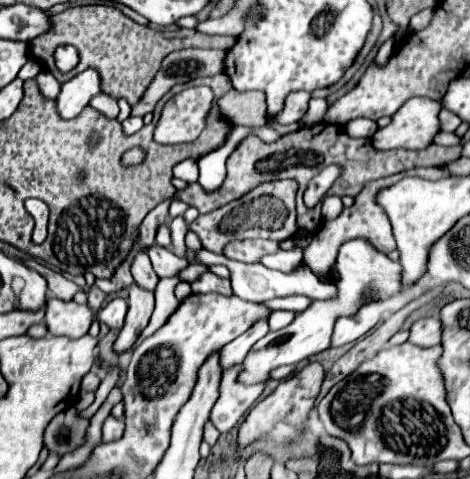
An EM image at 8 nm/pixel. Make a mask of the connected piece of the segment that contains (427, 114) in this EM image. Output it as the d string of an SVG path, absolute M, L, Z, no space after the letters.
M408 98L408 102L404 102L404 106L400 106L400 110L392 116L392 122L376 130L372 144L378 150L426 148L440 130L438 112L440 104L430 98Z

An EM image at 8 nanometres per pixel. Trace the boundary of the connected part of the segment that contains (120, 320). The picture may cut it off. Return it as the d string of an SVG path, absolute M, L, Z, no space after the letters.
M114 298L110 300L96 316L98 322L104 322L108 328L122 328L124 326L124 316L128 312L128 302L126 298Z

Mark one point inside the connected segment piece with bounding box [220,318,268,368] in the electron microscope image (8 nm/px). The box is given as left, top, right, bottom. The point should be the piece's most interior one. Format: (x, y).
(236, 351)

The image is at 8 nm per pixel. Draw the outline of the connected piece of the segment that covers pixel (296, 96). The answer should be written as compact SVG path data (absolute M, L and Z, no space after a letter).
M292 92L292 94L288 94L288 98L284 100L284 110L280 110L280 114L276 114L274 118L284 126L296 124L306 112L308 100L310 100L308 92Z

